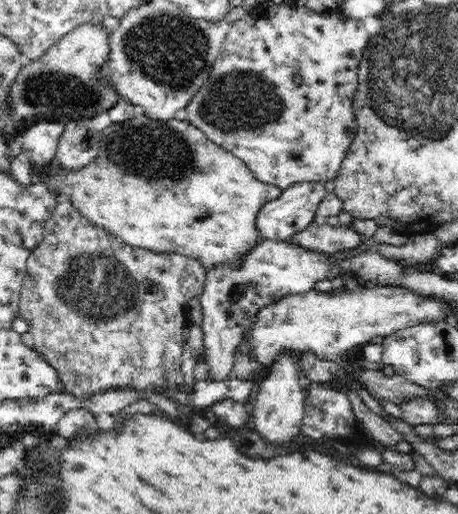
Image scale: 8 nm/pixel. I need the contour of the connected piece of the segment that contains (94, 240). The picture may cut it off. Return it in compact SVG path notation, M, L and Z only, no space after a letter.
M59 196L56 206L52 209L49 217L44 220L42 240L28 259L25 277L22 279L23 291L19 301L19 315L28 324L28 333L34 339L33 348L44 355L48 359L48 363L52 363L60 371L64 386L68 387L68 394L71 396L84 401L84 403L90 403L97 398L96 396L102 396L102 394L108 394L108 392L116 392L116 390L133 392L142 399L145 395L162 395L180 412L186 406L176 397L176 394L182 394L182 388L186 384L186 378L184 378L182 373L182 358L184 358L184 352L186 352L184 329L187 327L187 324L188 328L190 328L191 322L188 314L188 302L192 298L198 298L204 292L203 288L207 284L207 276L206 270L196 259L178 254L154 254L149 250L131 247L123 240L114 238L103 228L98 227L97 224L94 224L86 216L82 215L80 209L76 207L76 203L70 197Z

